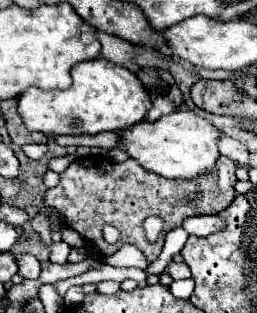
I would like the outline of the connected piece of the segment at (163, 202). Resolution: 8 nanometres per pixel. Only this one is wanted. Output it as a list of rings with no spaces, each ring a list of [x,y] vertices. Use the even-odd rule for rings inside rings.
[[[88,157],[74,161],[64,173],[60,173],[60,183],[44,193],[44,207],[50,213],[56,213],[60,223],[78,231],[102,257],[114,255],[124,243],[134,243],[148,257],[148,261],[154,261],[162,251],[166,233],[170,229],[182,227],[186,217],[216,215],[232,203],[232,199],[236,197],[234,185],[238,181],[234,171],[236,171],[236,163],[230,161],[228,157],[220,157],[218,165],[214,167],[214,173],[208,173],[206,177],[196,177],[194,181],[174,181],[146,171],[132,157],[122,163]],[[196,189],[202,191],[204,197],[198,201],[188,201],[186,195]],[[150,215],[160,215],[164,219],[164,229],[156,243],[148,243],[142,229],[138,227],[138,223],[142,223]],[[104,223],[112,223],[120,229],[122,235],[118,243],[108,245],[104,241],[102,237]]]

